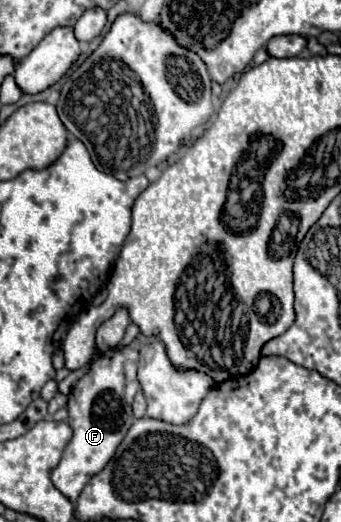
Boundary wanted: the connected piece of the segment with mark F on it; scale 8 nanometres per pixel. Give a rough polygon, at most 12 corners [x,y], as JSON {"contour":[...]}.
{"contour":[[139,347],[101,353],[69,395],[51,481],[71,503],[133,423]]}

